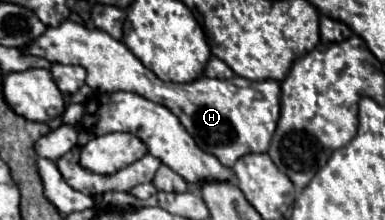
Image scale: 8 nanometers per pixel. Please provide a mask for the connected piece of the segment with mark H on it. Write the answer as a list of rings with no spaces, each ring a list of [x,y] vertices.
[[[65,19],[59,27],[47,27],[43,35],[19,49],[35,57],[45,57],[51,63],[85,67],[87,85],[93,91],[131,91],[165,105],[179,117],[195,143],[227,167],[233,167],[247,153],[267,153],[277,129],[281,113],[281,85],[277,81],[249,81],[239,75],[231,79],[209,79],[203,75],[191,83],[165,83],[125,43],[101,29],[87,29],[71,19]]]

